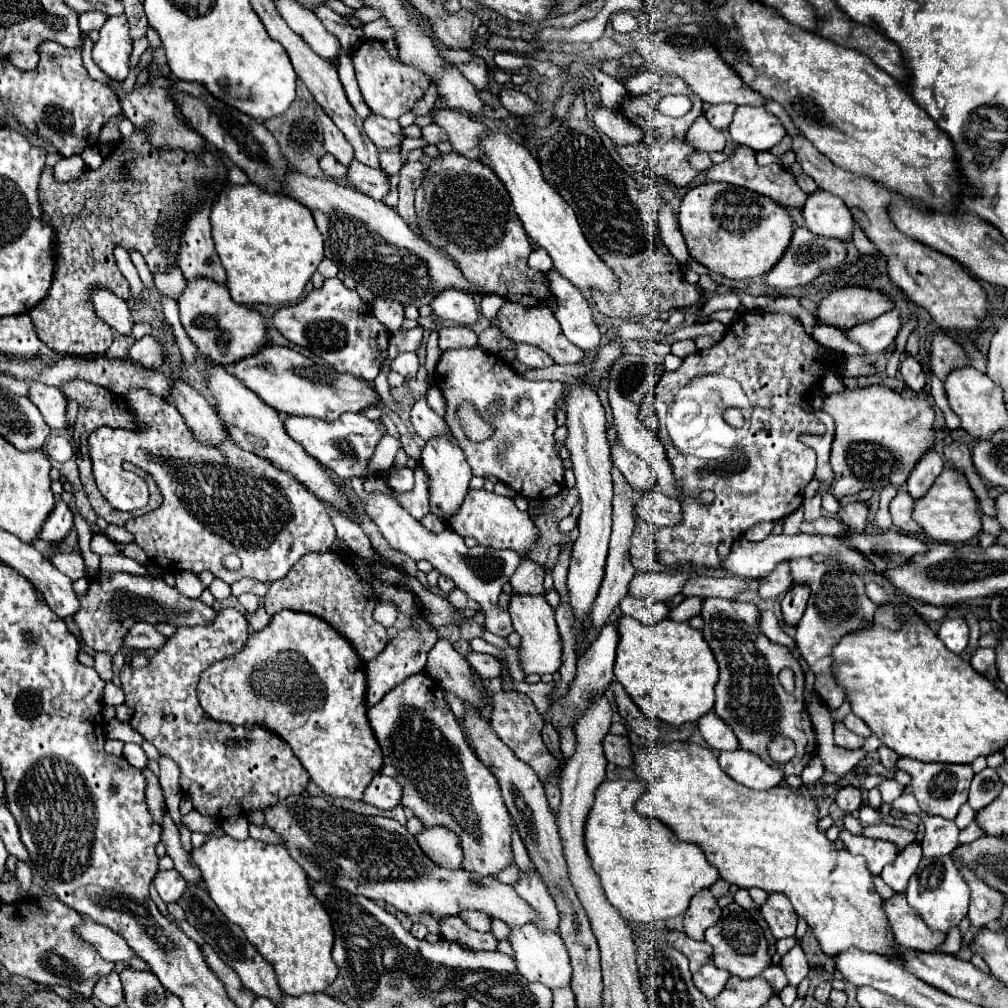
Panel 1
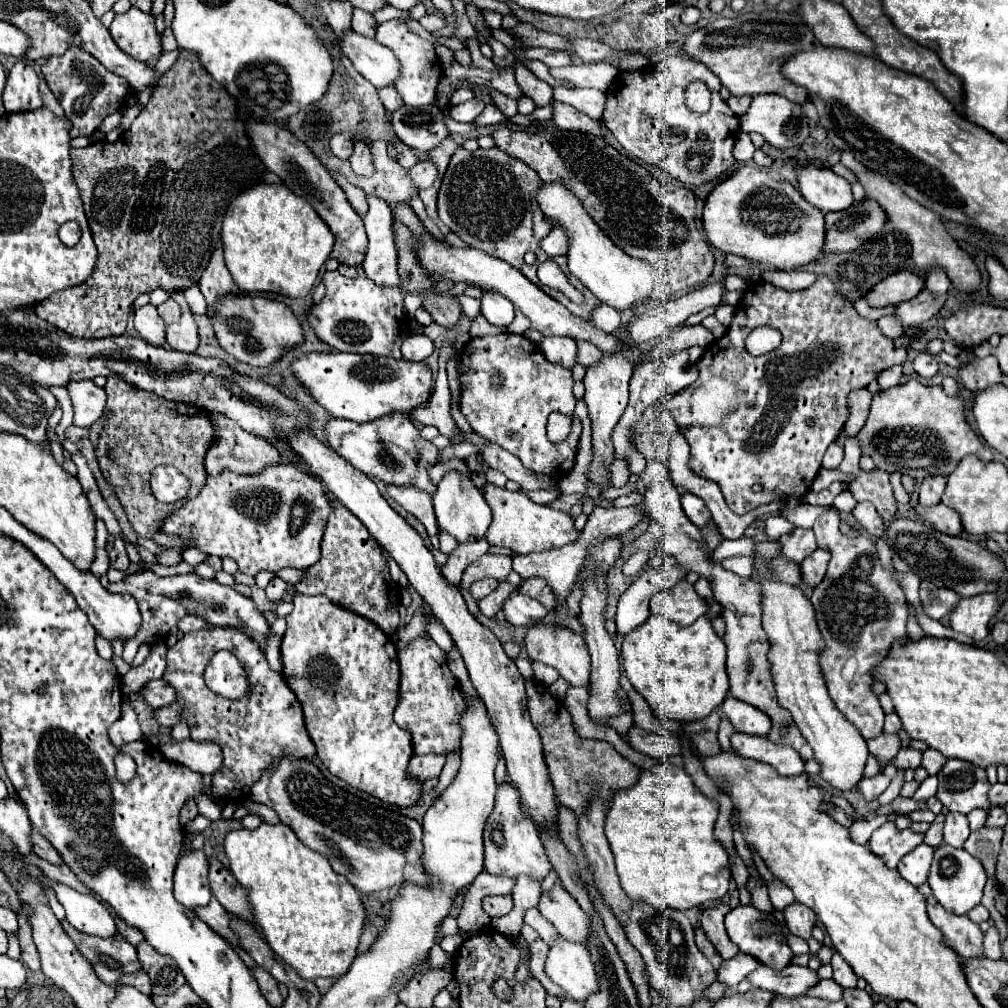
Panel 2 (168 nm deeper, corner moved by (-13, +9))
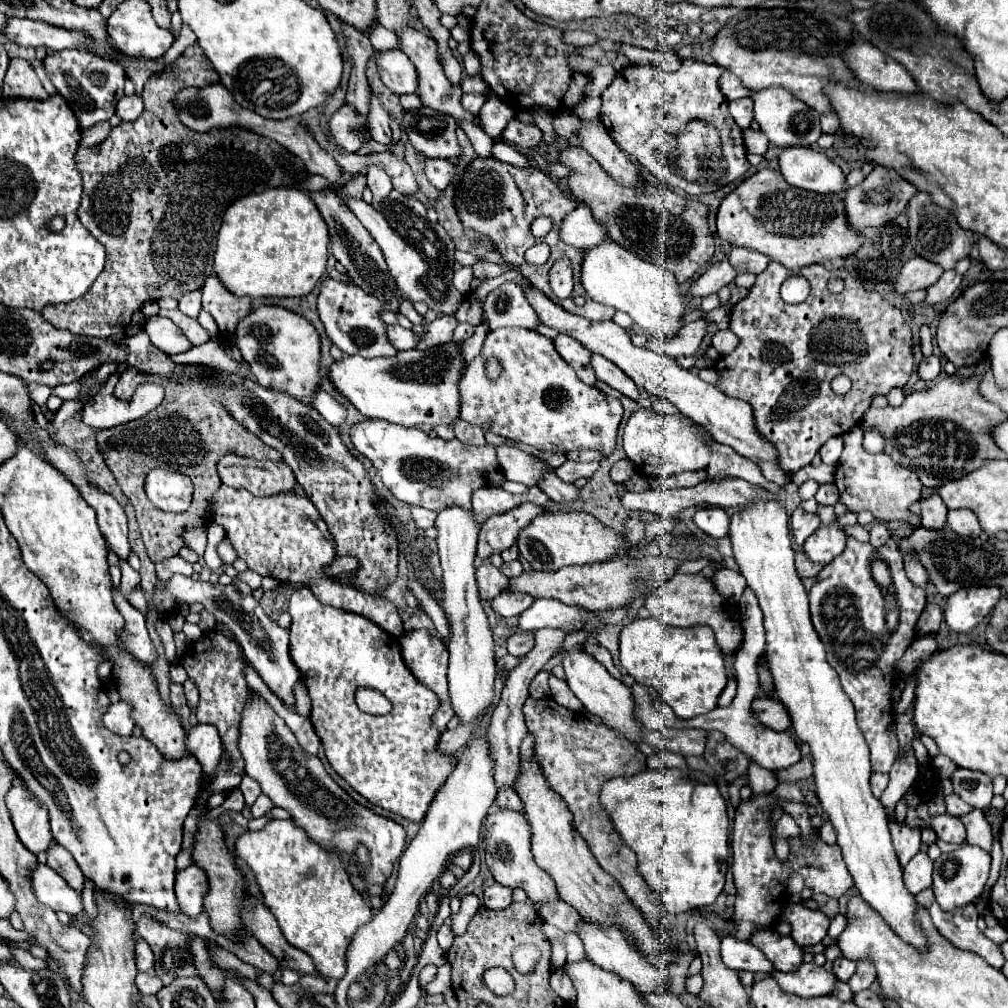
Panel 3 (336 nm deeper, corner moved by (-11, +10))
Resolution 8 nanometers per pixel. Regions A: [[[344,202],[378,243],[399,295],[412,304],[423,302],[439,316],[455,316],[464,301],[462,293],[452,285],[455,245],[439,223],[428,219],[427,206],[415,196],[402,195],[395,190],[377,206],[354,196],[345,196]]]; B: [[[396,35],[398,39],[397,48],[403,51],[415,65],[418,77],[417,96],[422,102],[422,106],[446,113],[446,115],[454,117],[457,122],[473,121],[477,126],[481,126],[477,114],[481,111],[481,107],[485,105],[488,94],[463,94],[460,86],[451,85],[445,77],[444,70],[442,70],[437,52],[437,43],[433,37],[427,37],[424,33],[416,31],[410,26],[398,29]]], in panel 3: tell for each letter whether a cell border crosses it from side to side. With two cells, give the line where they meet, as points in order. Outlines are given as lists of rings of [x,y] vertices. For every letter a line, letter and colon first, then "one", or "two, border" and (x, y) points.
A: one
B: two, border (463, 94), (460, 97), (461, 105), (476, 115)

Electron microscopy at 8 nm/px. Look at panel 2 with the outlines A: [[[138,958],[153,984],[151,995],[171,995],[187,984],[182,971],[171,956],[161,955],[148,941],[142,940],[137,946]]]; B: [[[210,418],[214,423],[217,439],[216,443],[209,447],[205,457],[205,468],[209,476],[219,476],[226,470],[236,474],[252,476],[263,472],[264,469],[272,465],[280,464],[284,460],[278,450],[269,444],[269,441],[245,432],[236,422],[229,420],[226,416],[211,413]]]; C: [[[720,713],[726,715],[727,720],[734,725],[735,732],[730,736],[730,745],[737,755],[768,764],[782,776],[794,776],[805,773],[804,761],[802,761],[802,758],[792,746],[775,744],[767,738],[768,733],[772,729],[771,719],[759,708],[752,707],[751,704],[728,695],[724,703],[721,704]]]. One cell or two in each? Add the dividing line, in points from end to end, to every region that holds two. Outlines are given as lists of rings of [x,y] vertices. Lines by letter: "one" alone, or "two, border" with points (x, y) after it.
A: one
B: one
C: two, border (735, 731), (739, 730), (766, 737)

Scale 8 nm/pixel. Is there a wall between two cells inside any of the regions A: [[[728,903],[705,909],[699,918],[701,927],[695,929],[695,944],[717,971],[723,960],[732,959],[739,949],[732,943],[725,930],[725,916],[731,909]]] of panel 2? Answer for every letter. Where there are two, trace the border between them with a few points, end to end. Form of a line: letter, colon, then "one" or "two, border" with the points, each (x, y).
A: two, border (701, 927), (704, 935), (723, 959)

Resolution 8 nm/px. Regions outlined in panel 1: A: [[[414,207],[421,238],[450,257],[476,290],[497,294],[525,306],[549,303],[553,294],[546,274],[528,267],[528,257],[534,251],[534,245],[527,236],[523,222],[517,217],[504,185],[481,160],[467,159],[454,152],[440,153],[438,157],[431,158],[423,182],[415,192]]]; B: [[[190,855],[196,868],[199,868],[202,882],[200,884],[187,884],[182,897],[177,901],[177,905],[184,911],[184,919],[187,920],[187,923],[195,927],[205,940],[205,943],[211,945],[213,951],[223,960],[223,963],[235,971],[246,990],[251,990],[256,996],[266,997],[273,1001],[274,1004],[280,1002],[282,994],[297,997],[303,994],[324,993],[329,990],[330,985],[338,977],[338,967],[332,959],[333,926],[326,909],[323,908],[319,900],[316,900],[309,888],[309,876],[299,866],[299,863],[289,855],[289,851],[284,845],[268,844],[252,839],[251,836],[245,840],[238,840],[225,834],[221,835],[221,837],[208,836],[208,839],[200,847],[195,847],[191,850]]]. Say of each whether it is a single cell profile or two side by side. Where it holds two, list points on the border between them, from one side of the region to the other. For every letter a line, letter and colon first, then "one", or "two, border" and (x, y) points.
A: one
B: two, border (201, 882), (218, 910), (239, 927), (271, 965), (276, 983), (283, 993)

